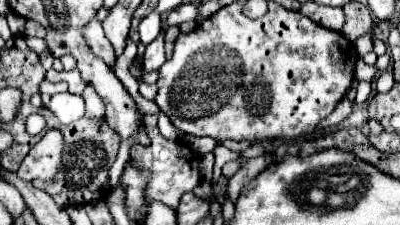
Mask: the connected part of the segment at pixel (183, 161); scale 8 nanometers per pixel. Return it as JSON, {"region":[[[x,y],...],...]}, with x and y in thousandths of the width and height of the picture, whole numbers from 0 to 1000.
{"region":[[[360,511],[360,556],[365,556],[370,609],[380,618],[380,644],[375,653],[333,644],[325,671],[325,707],[340,724],[345,751],[375,769],[375,813],[365,831],[365,876],[385,884],[385,893],[400,893],[400,902],[435,929],[435,911],[445,911],[455,858],[480,849],[500,804],[495,680],[485,662],[475,662],[465,636],[455,636],[455,627],[410,618],[400,600],[400,582],[395,582],[390,511]]]}

